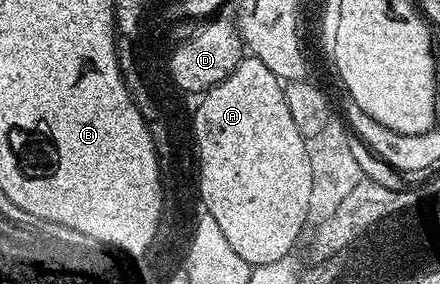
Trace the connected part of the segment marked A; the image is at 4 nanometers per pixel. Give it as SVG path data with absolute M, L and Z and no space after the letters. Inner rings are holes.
M247 55L224 81L217 83L202 94L201 100L193 109L199 115L199 145L203 145L203 198L207 200L207 205L211 205L213 219L217 227L221 227L225 239L229 239L229 247L233 247L233 251L237 251L241 259L245 259L253 266L271 264L288 256L292 252L290 249L298 243L299 236L301 236L300 241L304 236L303 224L306 226L309 221L308 211L313 191L313 174L310 170L309 156L306 154L306 140L301 135L301 131L297 131L289 115L289 107L285 104L283 90L284 86L279 78L273 75L273 71L269 71L269 67L265 67L265 63L261 63L256 57Z

